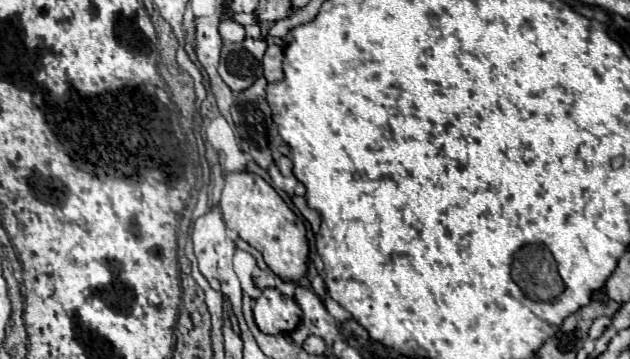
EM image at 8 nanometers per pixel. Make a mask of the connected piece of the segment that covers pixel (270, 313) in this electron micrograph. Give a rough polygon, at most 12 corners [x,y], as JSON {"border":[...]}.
{"border":[[266,288],[254,302],[264,334],[292,332],[302,318],[296,300]]}

